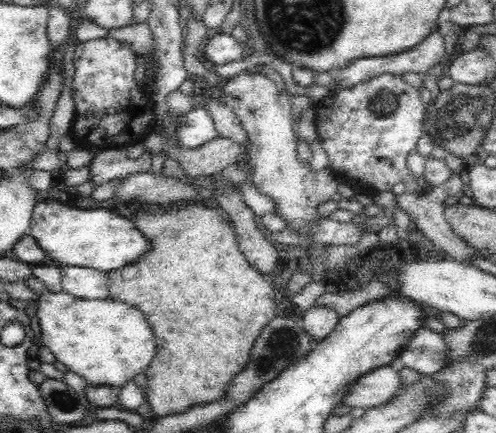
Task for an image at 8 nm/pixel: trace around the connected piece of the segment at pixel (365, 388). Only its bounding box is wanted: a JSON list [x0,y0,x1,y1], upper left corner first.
[341,366,402,408]

